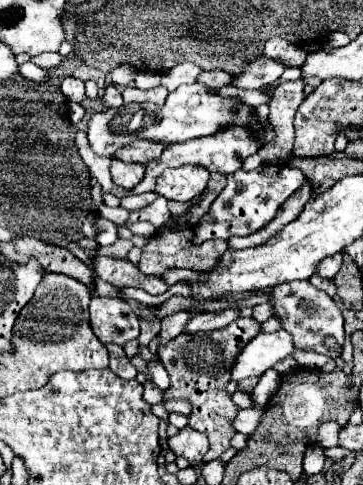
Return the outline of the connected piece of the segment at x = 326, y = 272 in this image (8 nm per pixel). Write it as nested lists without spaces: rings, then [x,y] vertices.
[[[335,254],[335,256],[329,256],[329,258],[323,258],[319,264],[317,264],[317,274],[321,276],[321,278],[333,278],[337,272],[339,272],[339,268],[341,268],[341,256],[343,254]]]

